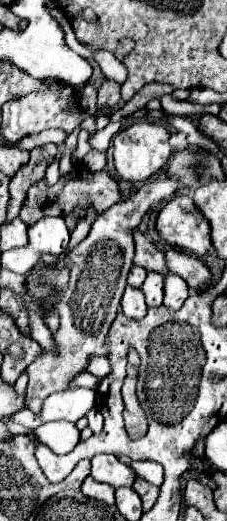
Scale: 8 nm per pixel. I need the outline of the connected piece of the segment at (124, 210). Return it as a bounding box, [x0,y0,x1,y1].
[25,177,181,413]

